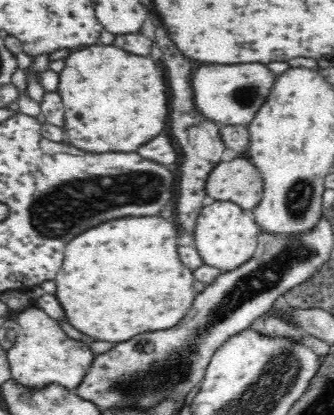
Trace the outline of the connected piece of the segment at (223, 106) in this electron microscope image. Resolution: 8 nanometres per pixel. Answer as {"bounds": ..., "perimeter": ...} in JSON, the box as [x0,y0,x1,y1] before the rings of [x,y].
{"bounds":[193,63,275,126],"perimeter":[[[261,63],[243,65],[203,65],[193,73],[195,109],[211,122],[223,126],[249,125],[259,107],[265,103],[275,75]]]}

